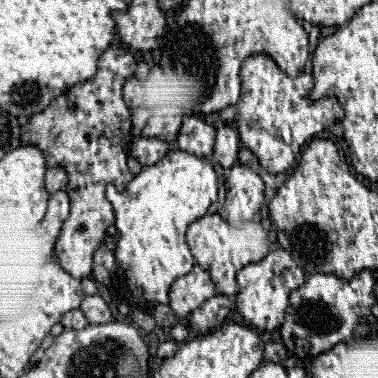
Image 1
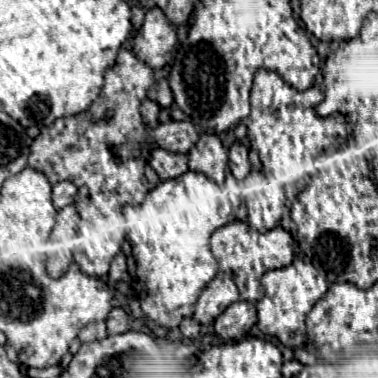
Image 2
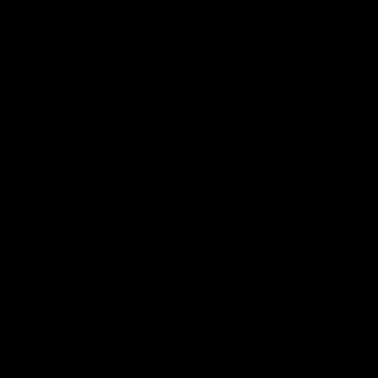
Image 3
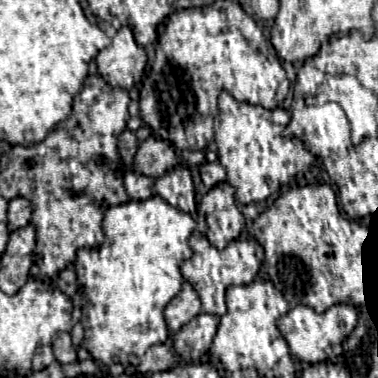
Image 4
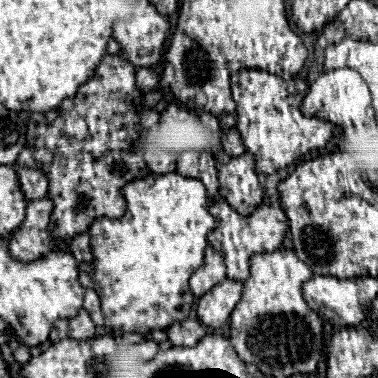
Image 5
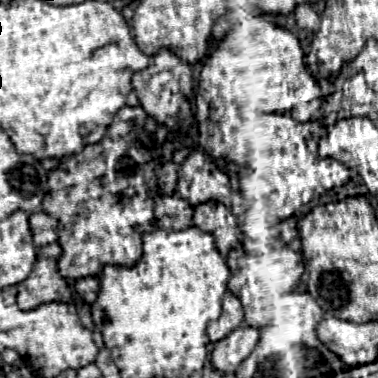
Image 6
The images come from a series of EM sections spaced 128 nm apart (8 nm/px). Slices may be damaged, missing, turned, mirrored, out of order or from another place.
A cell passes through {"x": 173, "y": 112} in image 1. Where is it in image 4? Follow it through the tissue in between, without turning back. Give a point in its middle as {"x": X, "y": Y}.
{"x": 156, "y": 158}

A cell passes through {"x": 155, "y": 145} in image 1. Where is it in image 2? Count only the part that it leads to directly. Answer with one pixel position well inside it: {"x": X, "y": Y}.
{"x": 168, "y": 166}

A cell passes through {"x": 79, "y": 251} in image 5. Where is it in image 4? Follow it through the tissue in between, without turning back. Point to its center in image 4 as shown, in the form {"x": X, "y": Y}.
{"x": 67, "y": 280}

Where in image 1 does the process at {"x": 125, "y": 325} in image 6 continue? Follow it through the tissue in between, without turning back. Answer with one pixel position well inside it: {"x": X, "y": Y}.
{"x": 152, "y": 214}

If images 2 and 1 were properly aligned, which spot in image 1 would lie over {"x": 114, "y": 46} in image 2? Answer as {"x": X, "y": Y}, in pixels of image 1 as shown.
{"x": 102, "y": 38}

